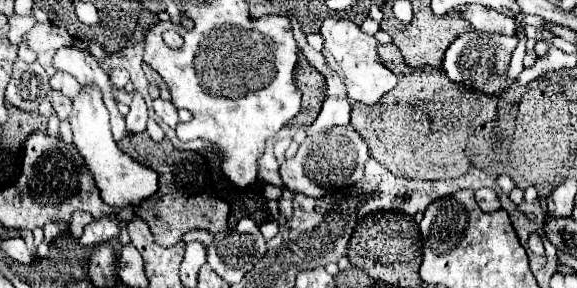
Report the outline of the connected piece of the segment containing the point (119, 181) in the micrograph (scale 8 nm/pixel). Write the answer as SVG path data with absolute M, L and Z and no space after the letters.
M95 84L81 86L81 92L73 98L73 110L69 122L73 128L73 142L79 148L85 162L89 164L89 170L93 172L93 178L97 182L97 188L105 204L115 208L125 208L125 206L135 208L151 194L157 192L157 172L135 162L131 156L121 152L119 146L115 144L109 126L109 112L103 104L101 90Z

